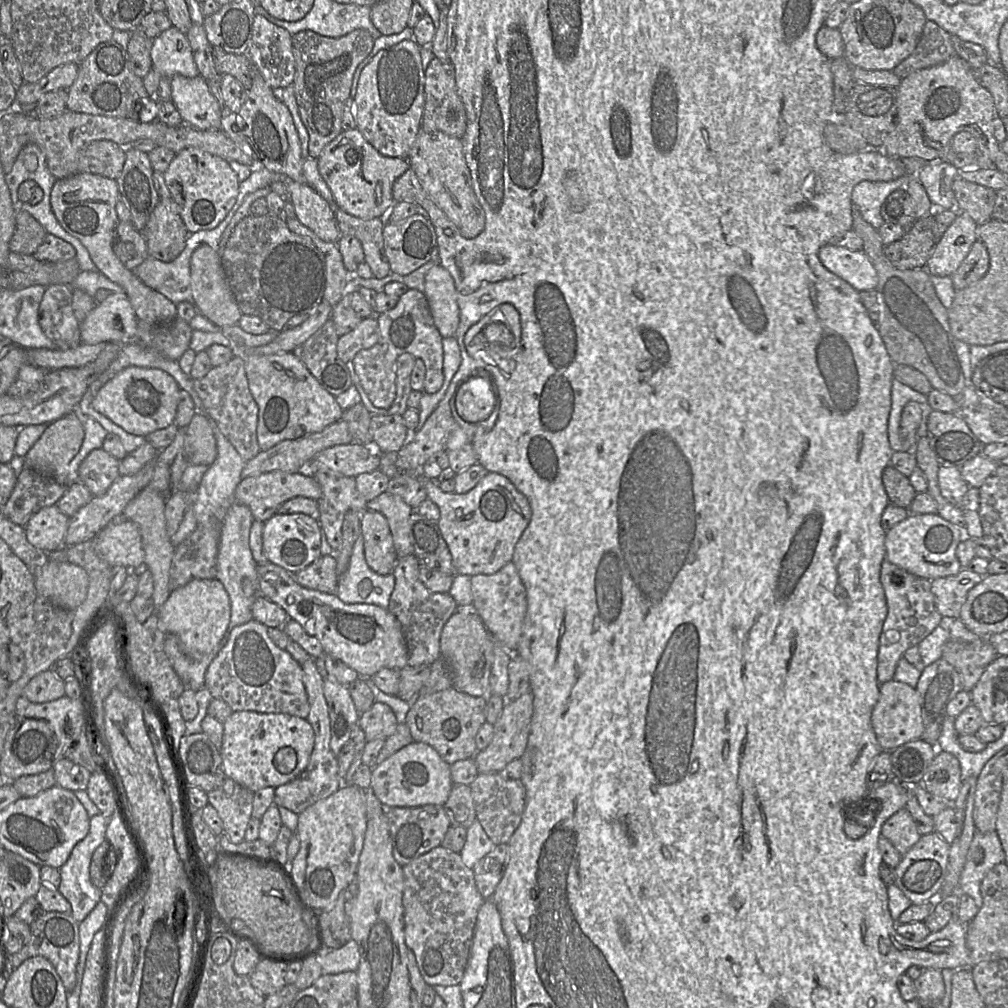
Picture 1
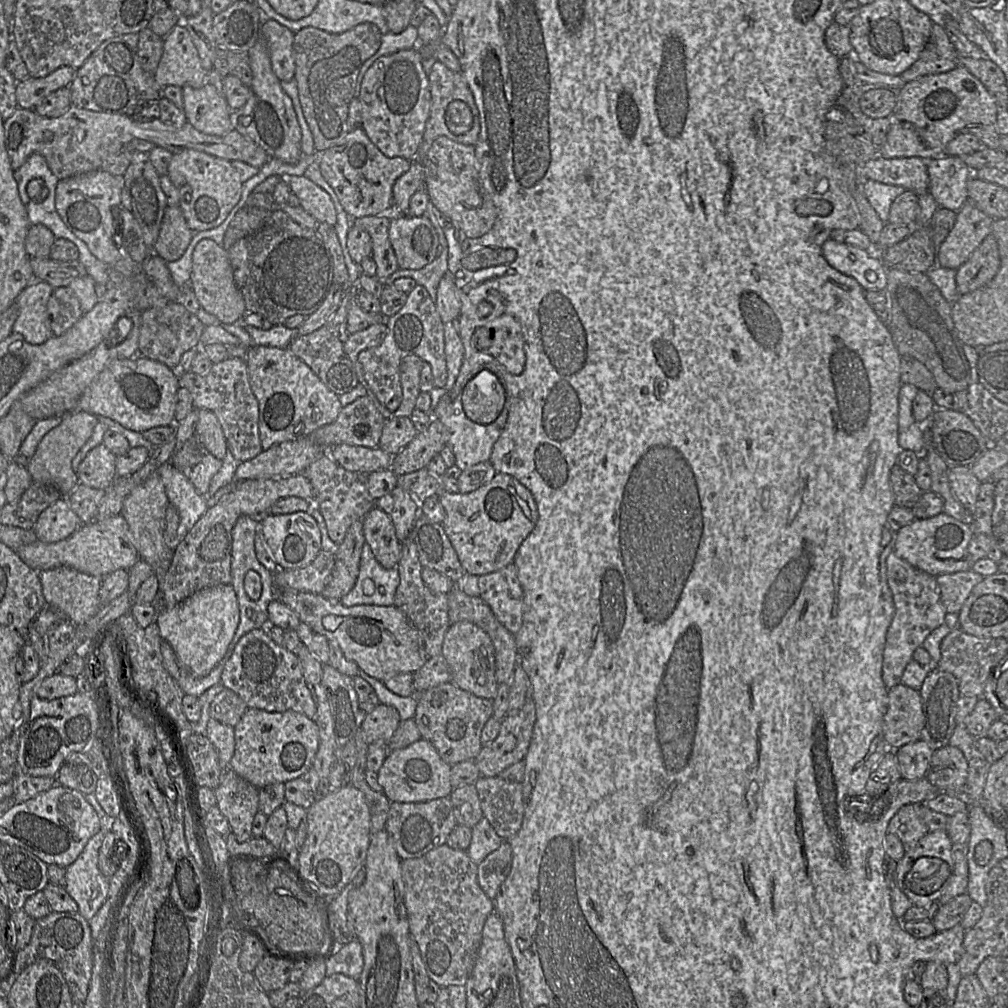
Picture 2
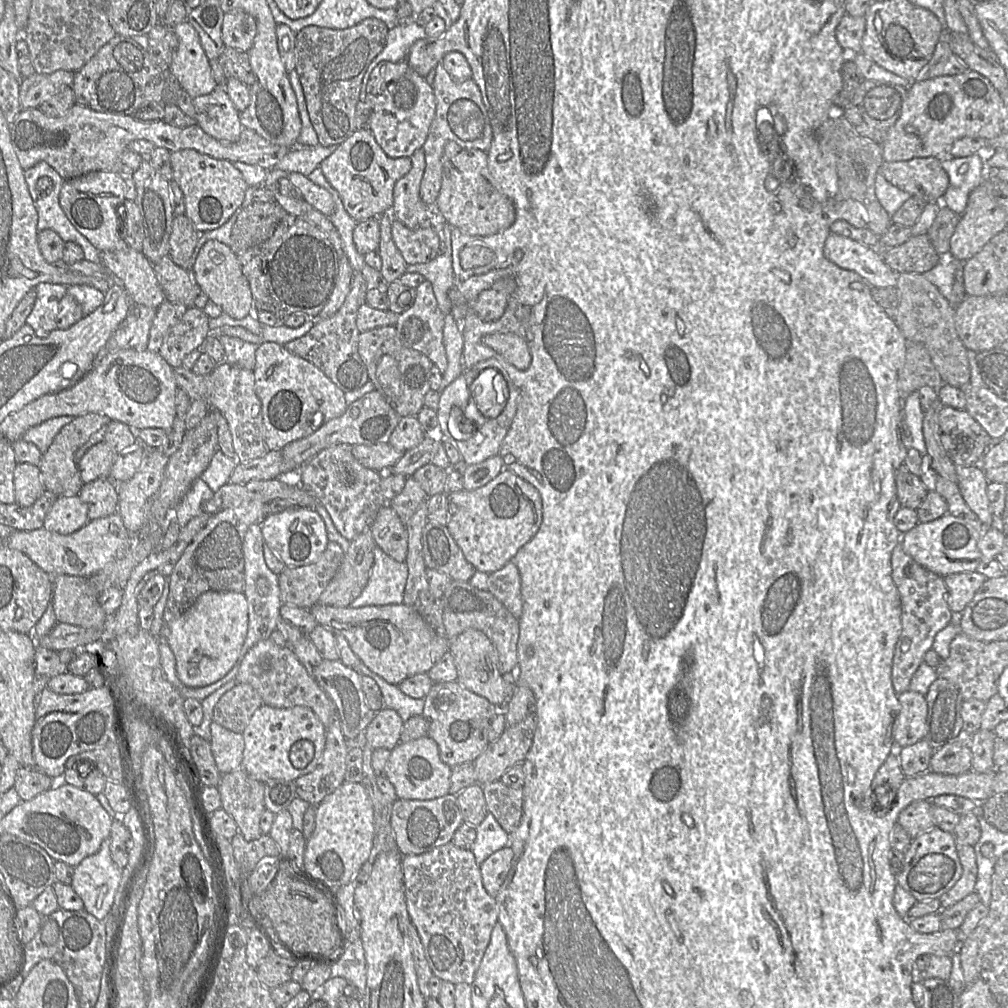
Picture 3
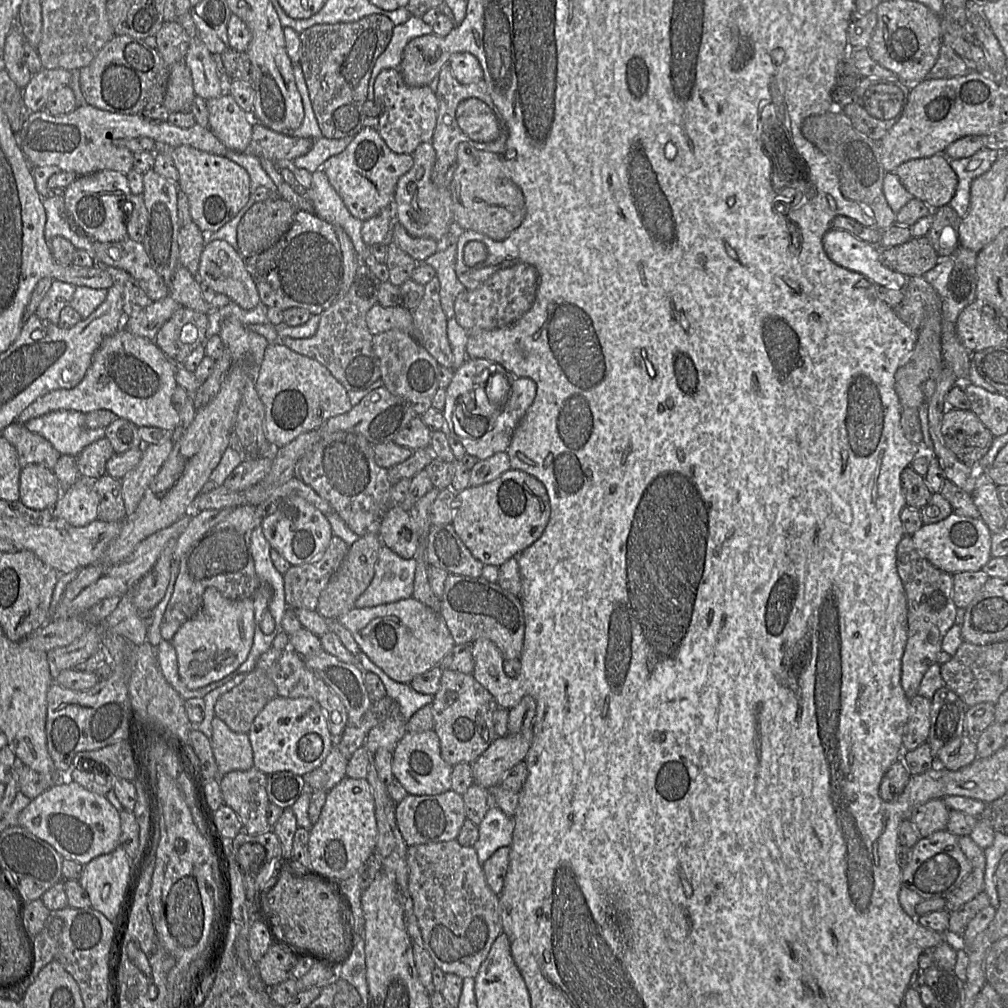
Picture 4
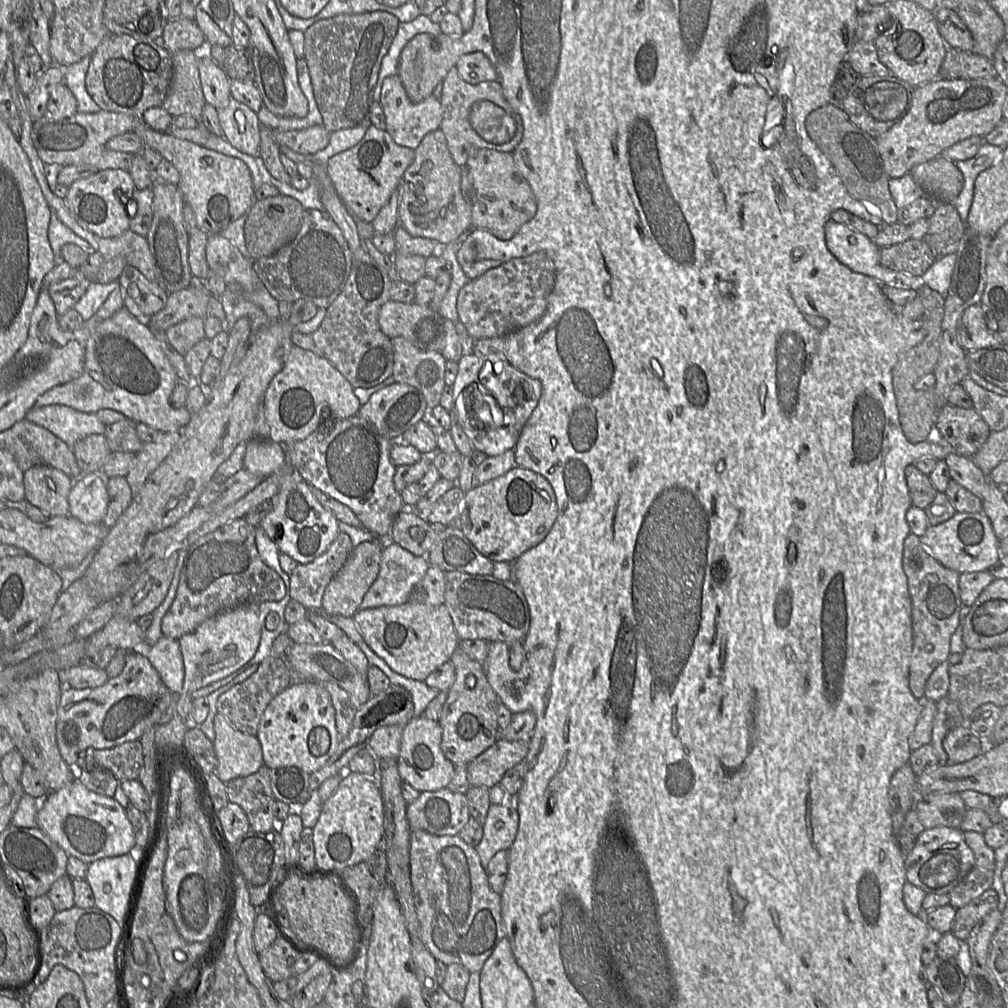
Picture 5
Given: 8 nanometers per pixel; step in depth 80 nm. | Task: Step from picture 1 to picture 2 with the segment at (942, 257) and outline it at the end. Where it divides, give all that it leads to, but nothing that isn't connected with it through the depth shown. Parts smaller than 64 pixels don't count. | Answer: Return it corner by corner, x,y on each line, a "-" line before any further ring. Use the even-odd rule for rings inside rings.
967,201
957,212
952,230
937,249
936,265
957,270
991,234
994,220

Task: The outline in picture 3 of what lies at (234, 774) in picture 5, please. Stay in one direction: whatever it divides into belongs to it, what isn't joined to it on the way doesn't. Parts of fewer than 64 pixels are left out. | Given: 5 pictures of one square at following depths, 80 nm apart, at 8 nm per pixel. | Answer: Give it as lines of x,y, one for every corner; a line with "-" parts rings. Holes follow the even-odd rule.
212,721
211,750
221,775
241,768
244,751
242,733
233,732

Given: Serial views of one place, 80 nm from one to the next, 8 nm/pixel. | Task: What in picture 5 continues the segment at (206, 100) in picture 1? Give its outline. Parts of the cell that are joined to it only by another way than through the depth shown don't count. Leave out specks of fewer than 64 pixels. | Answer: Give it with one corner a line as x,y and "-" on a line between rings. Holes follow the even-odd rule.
231,98
227,107
218,109
223,137
239,151
259,156
261,123
258,115
245,104

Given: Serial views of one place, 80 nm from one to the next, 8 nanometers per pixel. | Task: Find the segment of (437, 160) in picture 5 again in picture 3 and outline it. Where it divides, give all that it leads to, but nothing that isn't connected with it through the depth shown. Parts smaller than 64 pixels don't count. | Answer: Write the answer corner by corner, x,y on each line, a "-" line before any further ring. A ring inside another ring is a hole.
423,149
415,150
410,159
411,169
395,182
390,215
410,229
430,226
435,230
438,222
442,222
444,227
445,219
439,213
435,203
427,204
420,198
420,184
425,170

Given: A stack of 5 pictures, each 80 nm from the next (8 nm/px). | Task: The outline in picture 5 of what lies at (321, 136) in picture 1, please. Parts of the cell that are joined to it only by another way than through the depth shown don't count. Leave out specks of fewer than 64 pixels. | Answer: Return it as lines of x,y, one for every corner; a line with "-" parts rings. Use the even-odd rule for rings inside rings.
385,11
340,14
317,21
304,31
304,59
311,77
314,97
323,126
335,132
369,126
370,107
381,63
387,54
400,21

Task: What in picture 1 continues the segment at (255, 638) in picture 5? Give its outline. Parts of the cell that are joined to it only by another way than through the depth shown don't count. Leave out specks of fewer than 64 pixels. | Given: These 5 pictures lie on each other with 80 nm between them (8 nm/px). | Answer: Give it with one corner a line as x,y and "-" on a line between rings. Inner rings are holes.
194,579
174,589
158,610
159,629
174,635
182,653
199,661
210,652
218,652
229,634
231,605
223,584
216,579

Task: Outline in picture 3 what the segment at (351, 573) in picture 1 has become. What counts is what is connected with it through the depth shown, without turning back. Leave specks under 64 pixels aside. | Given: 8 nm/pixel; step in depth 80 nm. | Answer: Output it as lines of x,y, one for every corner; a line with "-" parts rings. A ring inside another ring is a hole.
376,546
369,581
361,595
351,603
350,607
403,603
407,578
408,567
405,562
395,561

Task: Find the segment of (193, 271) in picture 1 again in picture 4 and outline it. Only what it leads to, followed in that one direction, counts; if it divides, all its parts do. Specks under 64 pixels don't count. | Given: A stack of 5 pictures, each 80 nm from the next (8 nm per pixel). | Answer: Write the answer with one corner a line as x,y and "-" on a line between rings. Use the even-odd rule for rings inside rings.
212,240
202,251
197,279
200,284
206,284
219,294
229,299
245,310
258,306
260,296
256,284
246,269
245,259
225,240

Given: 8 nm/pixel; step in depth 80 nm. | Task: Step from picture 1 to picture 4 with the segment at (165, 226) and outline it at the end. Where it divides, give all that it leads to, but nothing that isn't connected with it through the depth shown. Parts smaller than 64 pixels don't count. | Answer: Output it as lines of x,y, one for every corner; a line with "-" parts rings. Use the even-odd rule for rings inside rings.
192,221
182,225
178,235
180,265
197,278
200,257
205,247
205,233

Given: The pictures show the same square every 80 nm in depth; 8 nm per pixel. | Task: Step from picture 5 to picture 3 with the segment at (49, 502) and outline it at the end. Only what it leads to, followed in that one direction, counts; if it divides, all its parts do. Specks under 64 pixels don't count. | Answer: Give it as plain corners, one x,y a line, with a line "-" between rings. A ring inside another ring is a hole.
17,463
14,470
15,503
28,507
46,490
39,467
28,463

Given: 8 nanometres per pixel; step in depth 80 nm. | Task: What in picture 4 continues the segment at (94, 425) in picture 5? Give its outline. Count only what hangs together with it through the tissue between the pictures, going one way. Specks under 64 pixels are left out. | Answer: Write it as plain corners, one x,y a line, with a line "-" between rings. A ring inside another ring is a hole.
58,410
27,421
25,427
43,436
61,455
76,457
86,446
105,436
105,428
88,429
85,414

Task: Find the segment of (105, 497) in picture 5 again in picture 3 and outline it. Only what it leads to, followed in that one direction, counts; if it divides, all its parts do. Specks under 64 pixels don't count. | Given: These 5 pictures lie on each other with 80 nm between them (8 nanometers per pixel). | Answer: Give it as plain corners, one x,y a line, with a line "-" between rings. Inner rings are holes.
78,495
59,496
47,513
43,528
62,535
72,534
88,523
88,506

